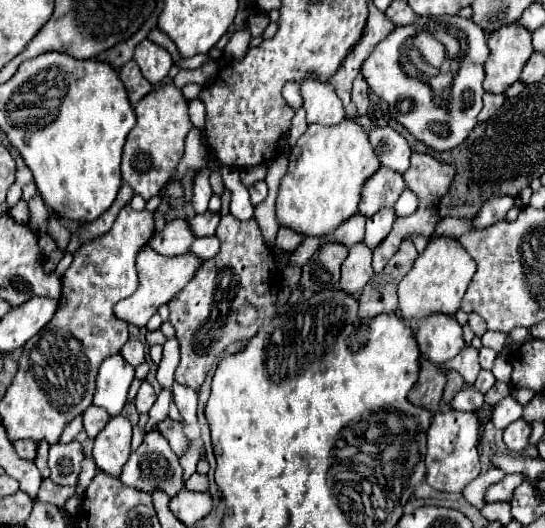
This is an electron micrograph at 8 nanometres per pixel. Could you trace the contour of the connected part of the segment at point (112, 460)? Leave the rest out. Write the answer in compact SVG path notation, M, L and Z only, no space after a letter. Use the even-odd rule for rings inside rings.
M110 417L106 427L94 439L94 461L100 471L118 477L130 457L132 425L126 417Z

